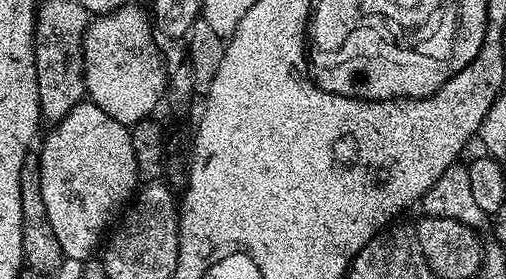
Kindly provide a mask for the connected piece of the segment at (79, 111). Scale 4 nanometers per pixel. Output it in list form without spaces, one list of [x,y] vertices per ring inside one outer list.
[[[89,102],[77,104],[63,120],[57,121],[51,128],[54,129],[47,134],[42,152],[37,153],[40,162],[40,190],[44,194],[44,206],[48,209],[48,222],[52,222],[52,230],[60,242],[63,257],[85,262],[99,251],[104,240],[102,231],[115,223],[116,217],[131,203],[139,187],[130,128],[116,122],[116,118],[108,118],[100,106]]]

